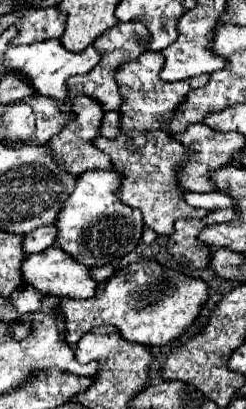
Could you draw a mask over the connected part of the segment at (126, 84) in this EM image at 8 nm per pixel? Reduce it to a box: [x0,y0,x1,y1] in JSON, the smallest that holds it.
[116,51,210,133]

